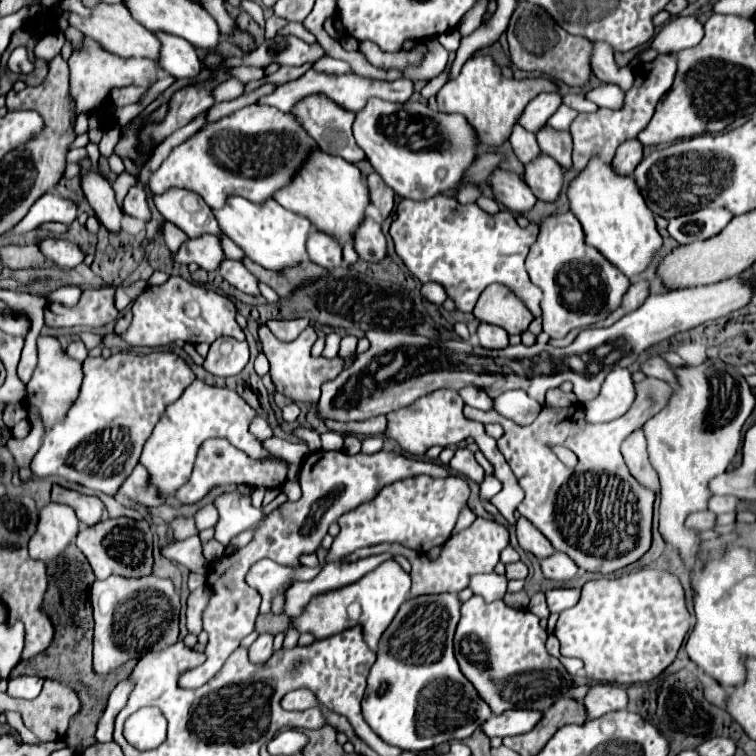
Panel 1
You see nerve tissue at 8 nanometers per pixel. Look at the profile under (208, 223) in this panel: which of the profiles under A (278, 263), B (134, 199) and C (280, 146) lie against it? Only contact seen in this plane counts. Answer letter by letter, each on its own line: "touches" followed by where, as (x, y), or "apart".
A: touches (216, 220)
B: touches (144, 190)
C: touches (184, 188)

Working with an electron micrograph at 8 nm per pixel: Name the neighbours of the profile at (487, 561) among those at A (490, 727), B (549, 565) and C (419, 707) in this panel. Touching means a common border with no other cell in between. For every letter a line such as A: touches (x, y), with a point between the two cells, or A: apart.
A: apart
B: apart
C: touches (433, 593)

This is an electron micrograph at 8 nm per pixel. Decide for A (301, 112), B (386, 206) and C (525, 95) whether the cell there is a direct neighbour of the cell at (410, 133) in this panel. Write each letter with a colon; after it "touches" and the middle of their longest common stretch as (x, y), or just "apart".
A: touches (354, 137)
B: touches (386, 183)
C: touches (466, 120)

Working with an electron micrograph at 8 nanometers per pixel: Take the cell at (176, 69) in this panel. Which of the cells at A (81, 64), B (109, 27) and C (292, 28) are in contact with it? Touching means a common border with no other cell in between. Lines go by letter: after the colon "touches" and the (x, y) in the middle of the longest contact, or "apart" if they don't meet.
A: touches (160, 67)
B: touches (159, 45)
C: apart

